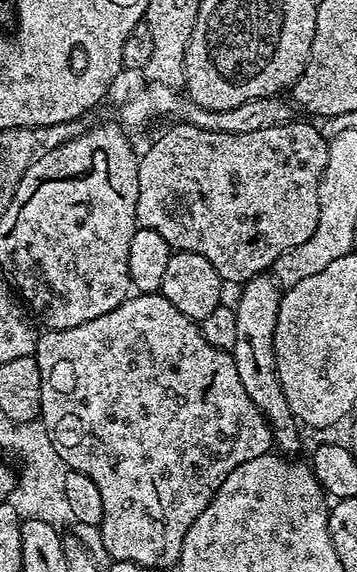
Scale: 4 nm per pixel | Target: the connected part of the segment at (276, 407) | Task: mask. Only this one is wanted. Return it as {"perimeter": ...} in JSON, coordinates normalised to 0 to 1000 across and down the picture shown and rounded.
{"perimeter":[[[768,481],[711,483],[667,505],[669,526],[653,537],[664,559],[664,598],[644,614],[664,640],[664,656],[675,659],[675,675],[697,689],[709,706],[731,717],[759,748],[759,767],[768,781],[793,794],[826,794],[838,783],[838,753],[843,743],[829,734],[821,717],[810,717],[810,701],[798,698],[798,682],[787,682],[787,661],[776,654],[770,624],[770,579],[782,547],[787,503]]]}

